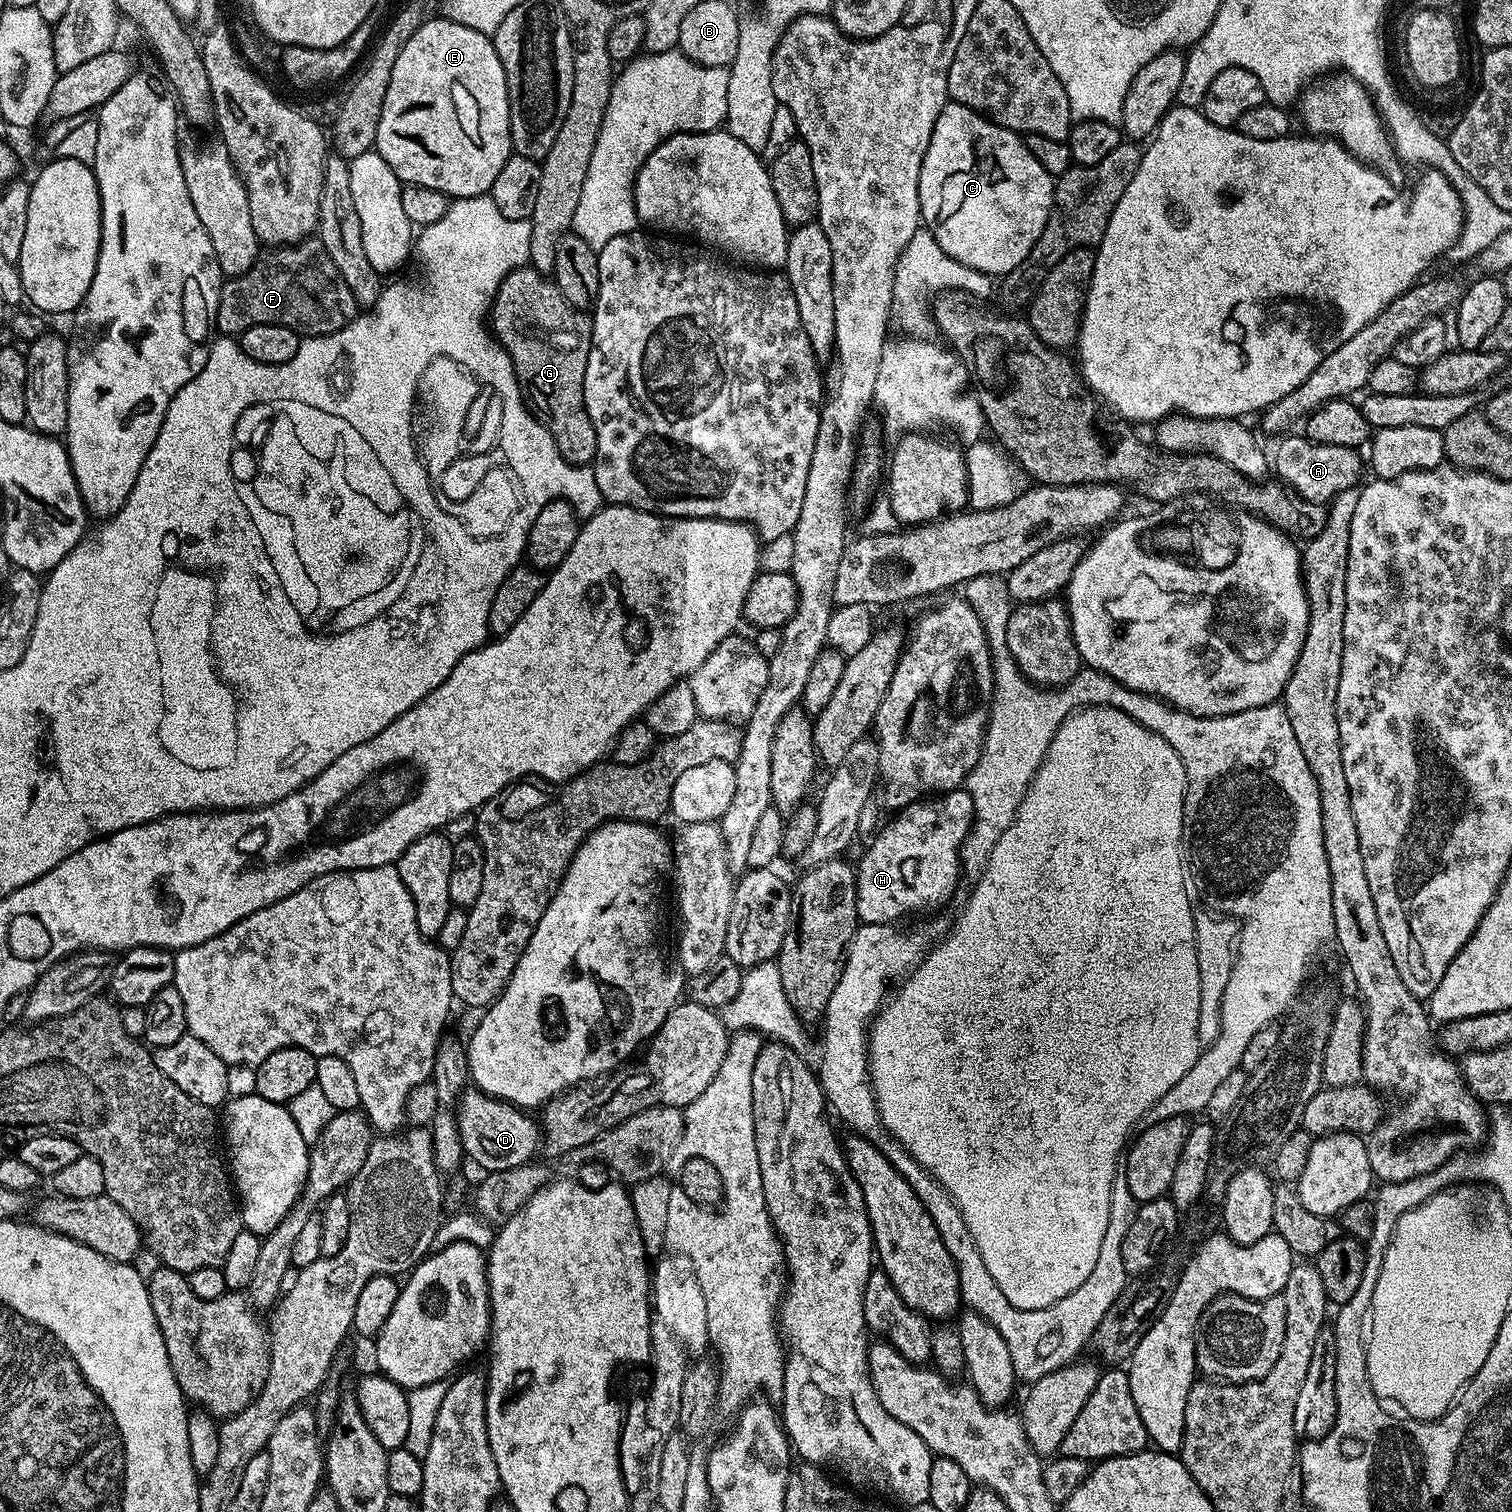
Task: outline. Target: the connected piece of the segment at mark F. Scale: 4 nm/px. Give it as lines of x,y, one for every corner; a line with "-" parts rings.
319,238
299,244
276,246
265,251
246,270
246,274
225,279
220,285
214,328
233,338
250,330
250,326
286,326
304,336
325,336
337,332
350,319
348,287
330,262
330,254

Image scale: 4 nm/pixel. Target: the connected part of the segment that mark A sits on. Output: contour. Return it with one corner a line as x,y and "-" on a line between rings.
1288,434
1274,452
1274,472
1293,492
1315,504
1327,505
1342,490
1348,490
1361,483
1360,455
1354,448
1316,444
1303,434

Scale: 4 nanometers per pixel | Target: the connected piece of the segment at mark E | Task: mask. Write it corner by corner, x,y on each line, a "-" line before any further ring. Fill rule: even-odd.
433,18
427,20
422,26
418,26
418,30
410,34
410,42
402,46
402,54
398,54
398,62
394,62
394,71
390,74
390,86
386,86
386,102
382,102
382,118
378,122
374,151
388,163
390,170
394,170
394,174
404,184
430,186
430,190
444,192
449,198
482,196
491,193
494,178
498,178
498,170
506,166
509,156
514,152
510,134
510,106
508,105
506,74
502,70
502,62
496,53
495,43
478,30
459,25
458,22
447,18

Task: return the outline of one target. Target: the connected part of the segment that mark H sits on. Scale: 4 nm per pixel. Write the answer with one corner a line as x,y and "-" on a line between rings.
967,790
945,792
931,798
921,798
915,804
901,808
895,813
896,820
886,823
872,836
869,848
865,850
856,870
856,909
860,924
891,924
903,918
915,908
942,906
948,897
948,890
955,888
962,880
960,848
974,819
974,802

